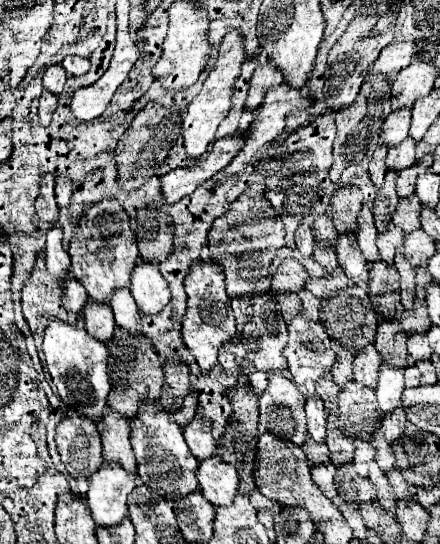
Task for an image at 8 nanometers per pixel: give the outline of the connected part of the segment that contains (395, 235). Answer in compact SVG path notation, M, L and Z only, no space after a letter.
M388 224L388 230L384 234L378 234L378 250L380 250L382 260L386 260L388 264L394 264L392 256L398 250L403 249L404 236L406 234L410 234L410 232L404 232L398 226L394 226L394 224Z

